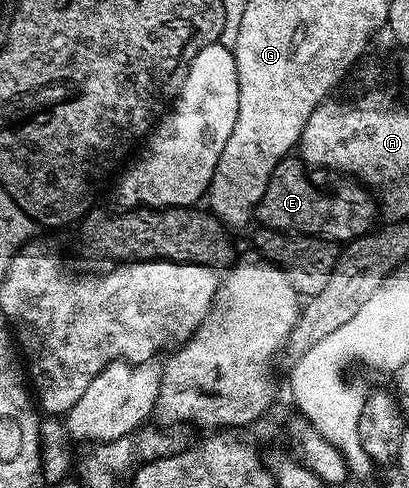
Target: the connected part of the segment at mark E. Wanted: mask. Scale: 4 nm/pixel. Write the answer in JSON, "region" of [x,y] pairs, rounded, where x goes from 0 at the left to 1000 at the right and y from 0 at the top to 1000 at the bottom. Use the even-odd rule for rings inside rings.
{"region":[[[709,320],[680,336],[623,432],[626,453],[638,453],[641,465],[748,484],[782,484],[824,500],[851,500],[885,480],[905,477],[914,461],[917,406],[890,379],[844,369],[836,371],[844,373],[836,381],[817,385],[814,398],[782,398],[756,375],[746,355],[751,348],[733,322]]]}

